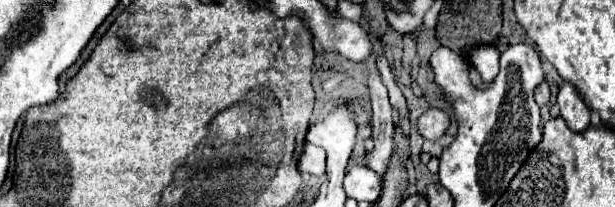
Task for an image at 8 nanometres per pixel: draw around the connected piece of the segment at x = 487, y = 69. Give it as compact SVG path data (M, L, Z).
M479 46L473 48L469 60L477 66L485 84L491 84L499 74L499 52L495 46Z

